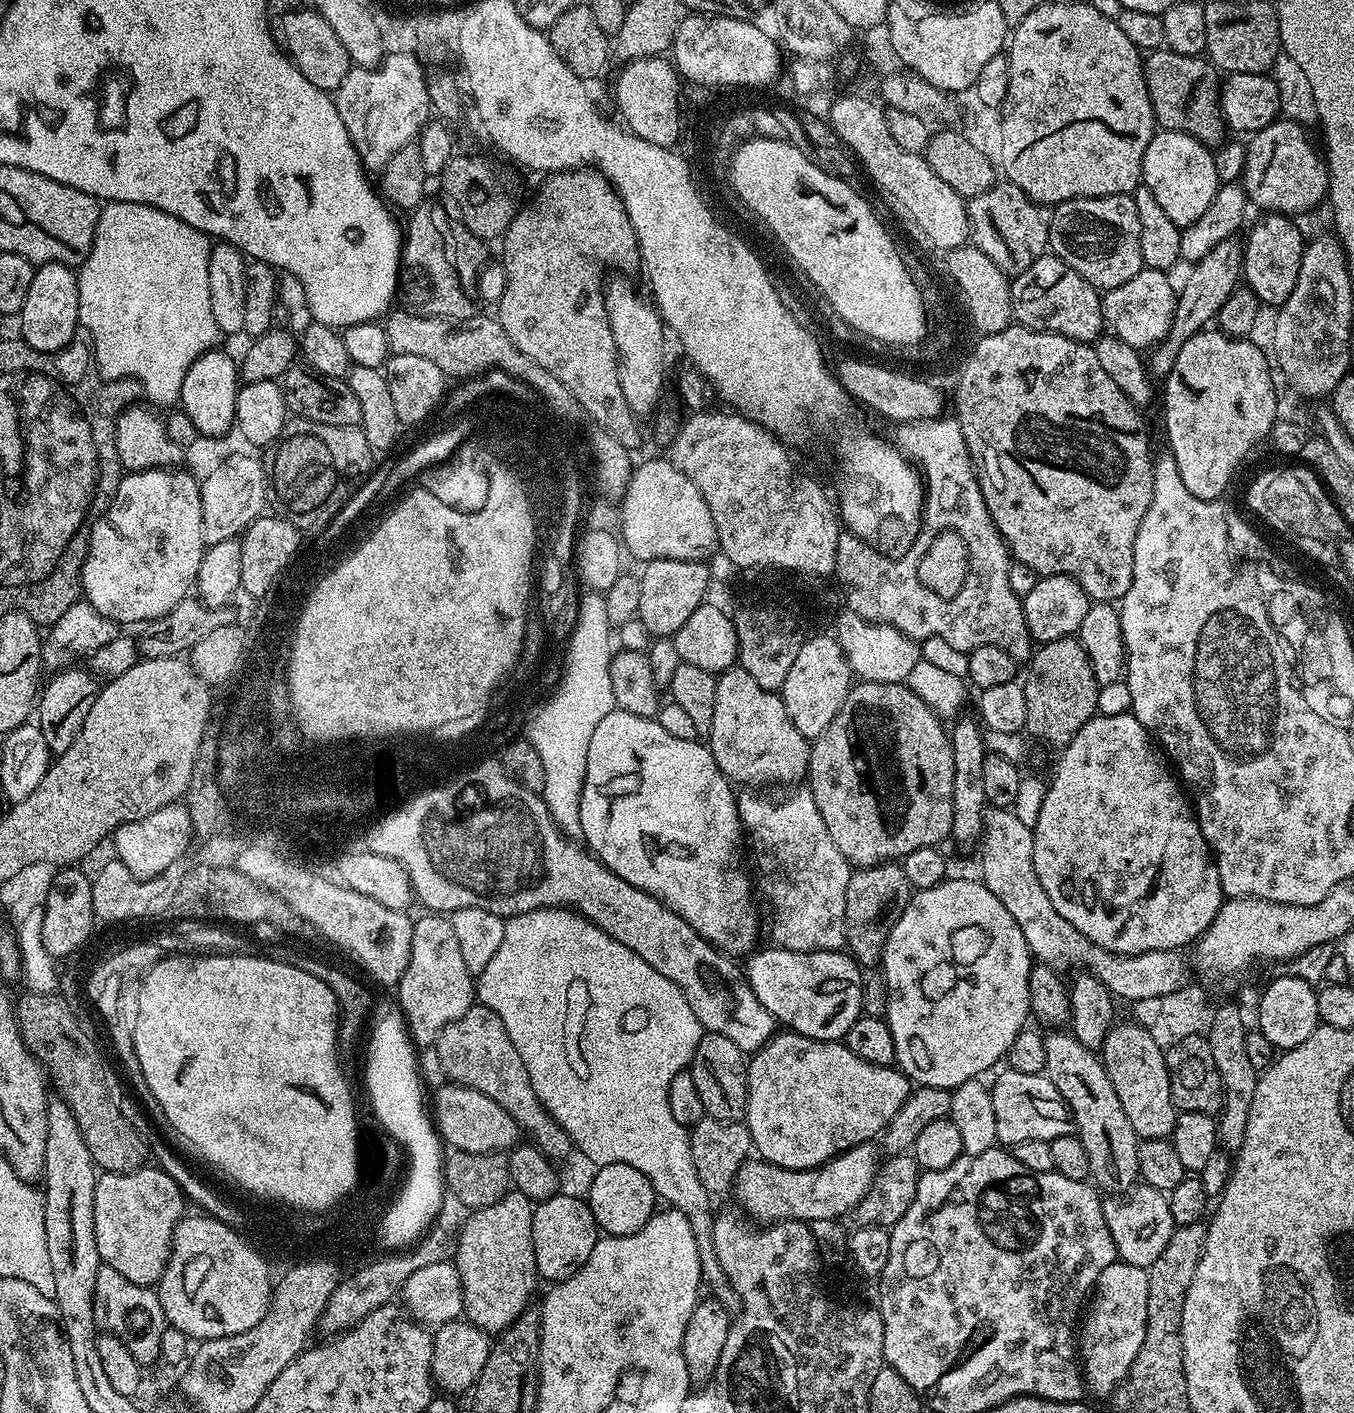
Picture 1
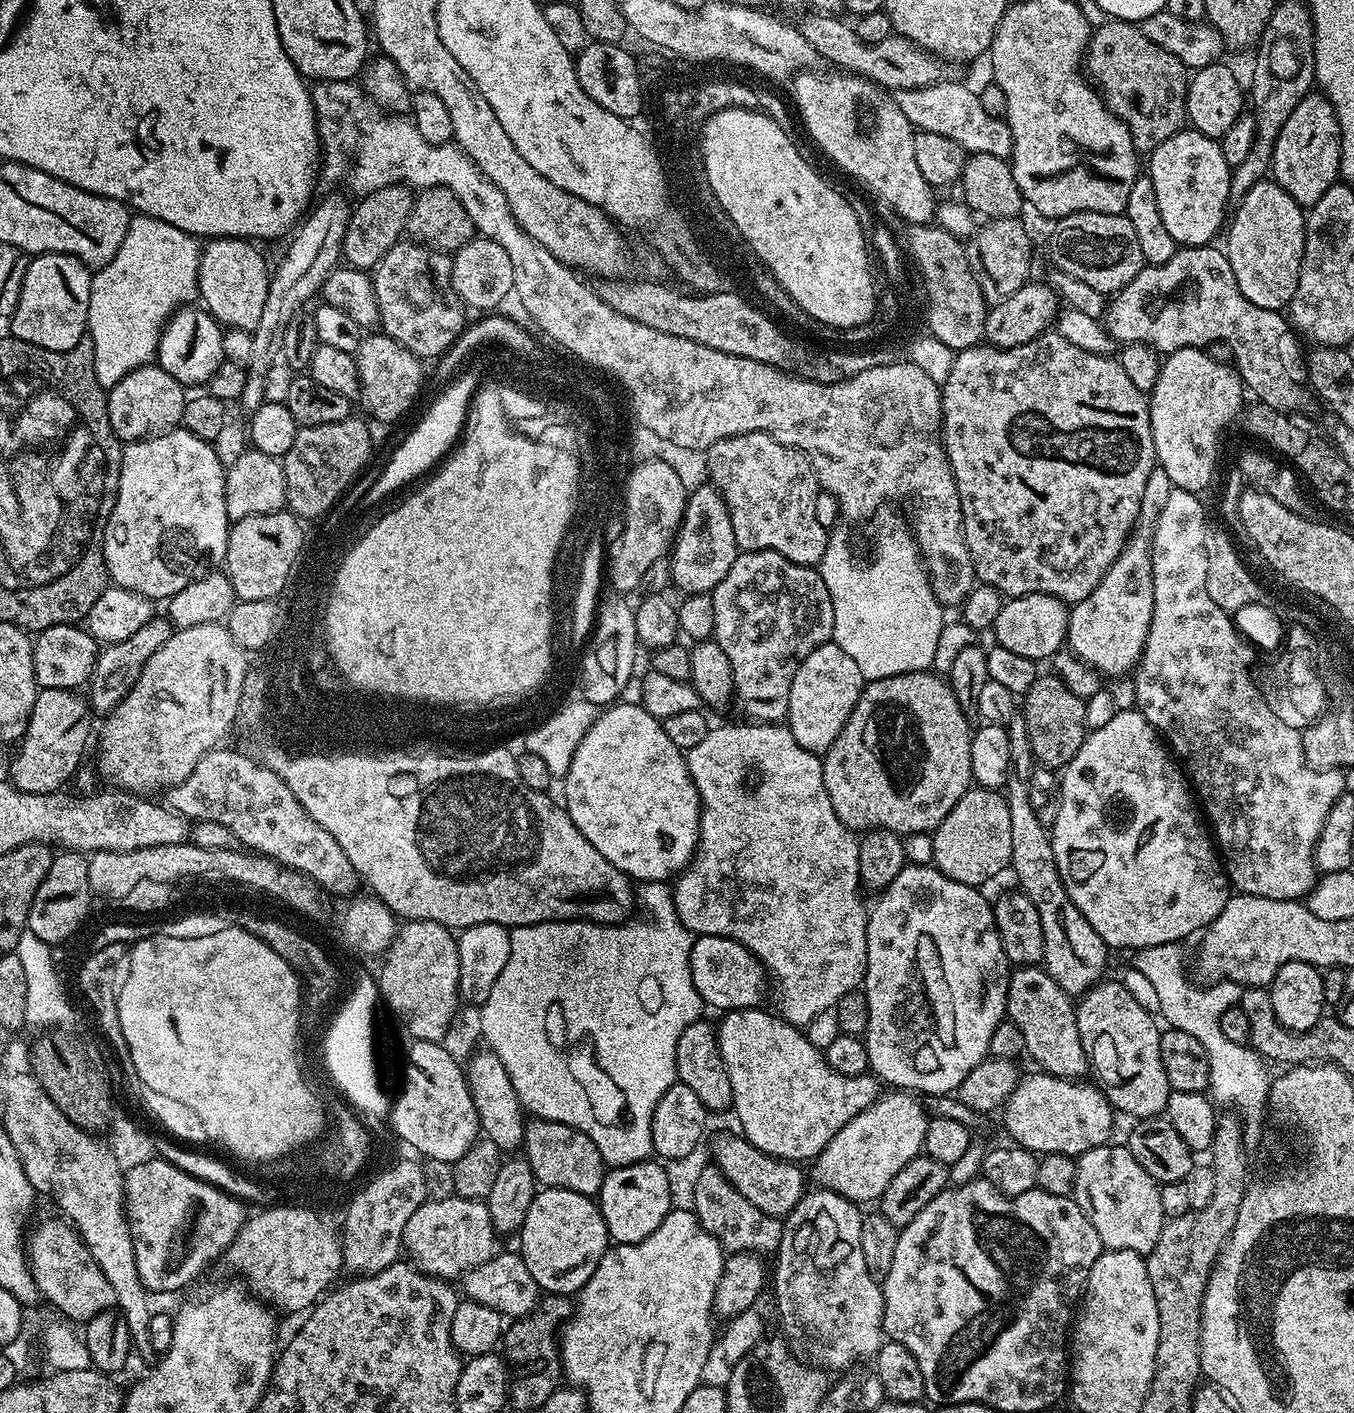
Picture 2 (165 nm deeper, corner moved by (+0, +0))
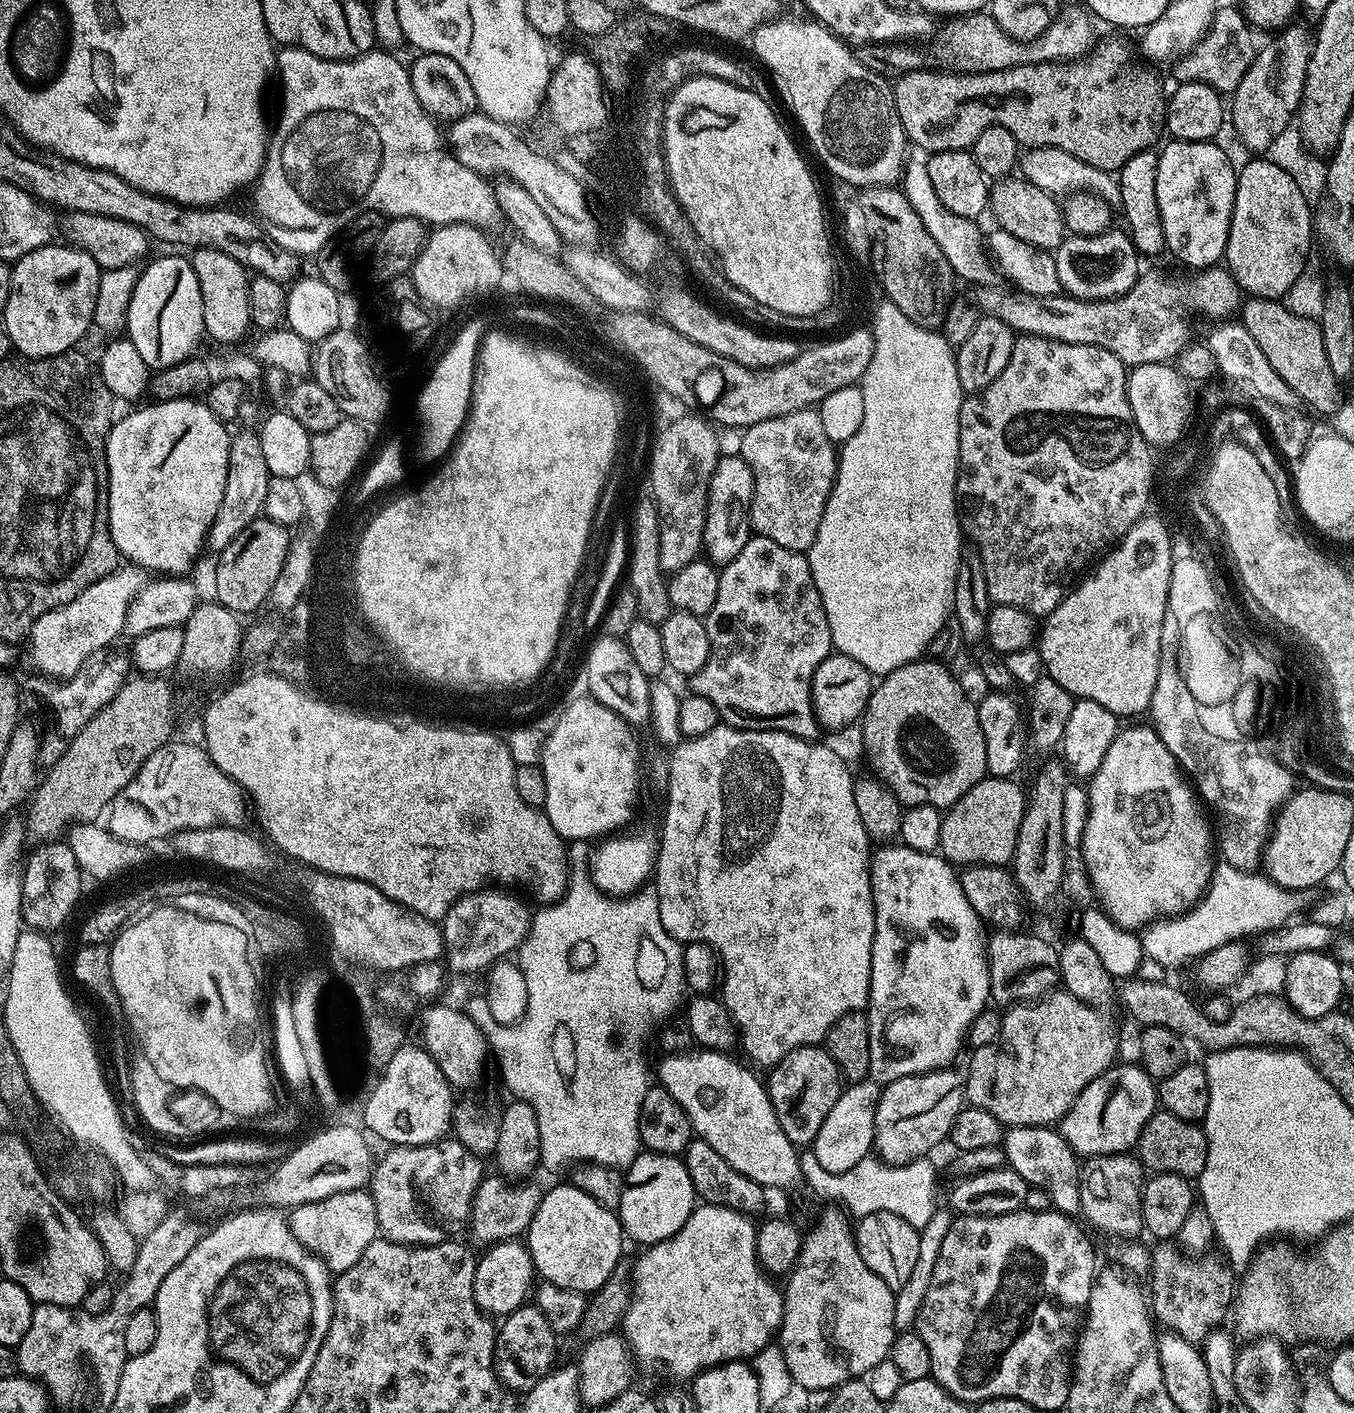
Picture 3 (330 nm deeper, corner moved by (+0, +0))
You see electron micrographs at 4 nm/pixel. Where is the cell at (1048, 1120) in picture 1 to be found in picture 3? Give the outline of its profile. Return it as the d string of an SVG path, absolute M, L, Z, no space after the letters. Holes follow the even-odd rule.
M1117 1063L1080 1091L1072 1109L1058 1122L1058 1131L1077 1157L1115 1156L1135 1149L1142 1126L1158 1111L1158 1088L1143 1068Z

